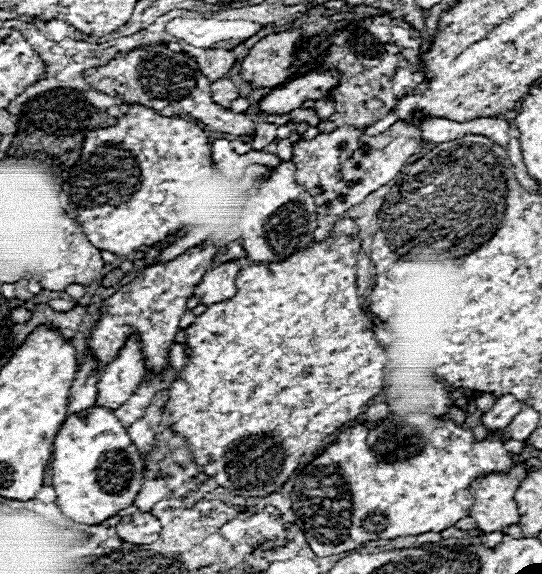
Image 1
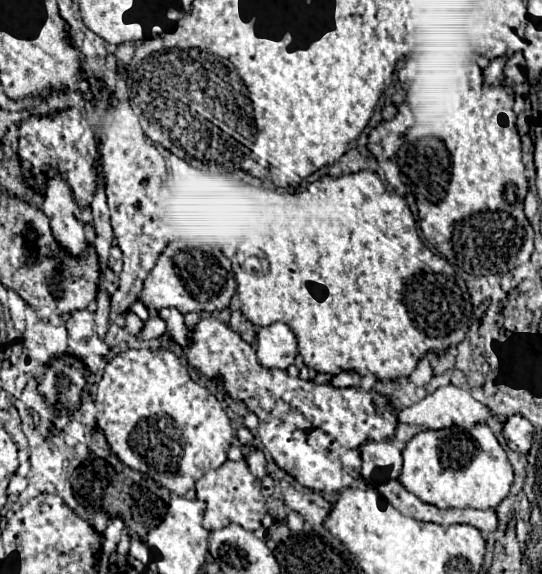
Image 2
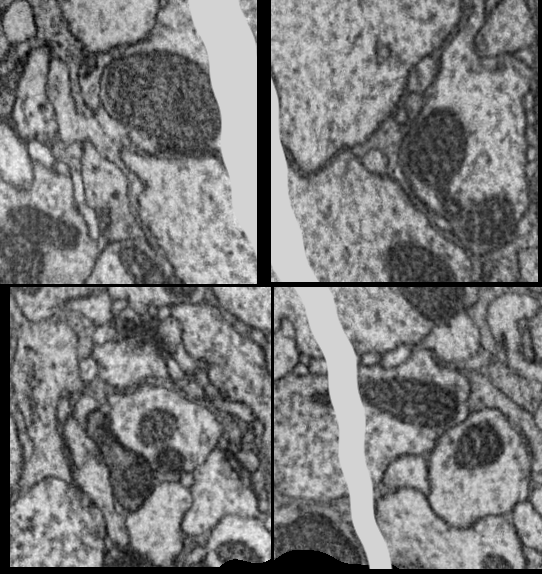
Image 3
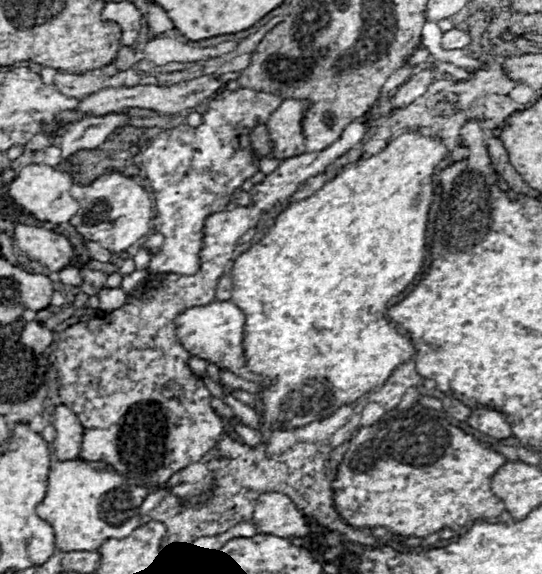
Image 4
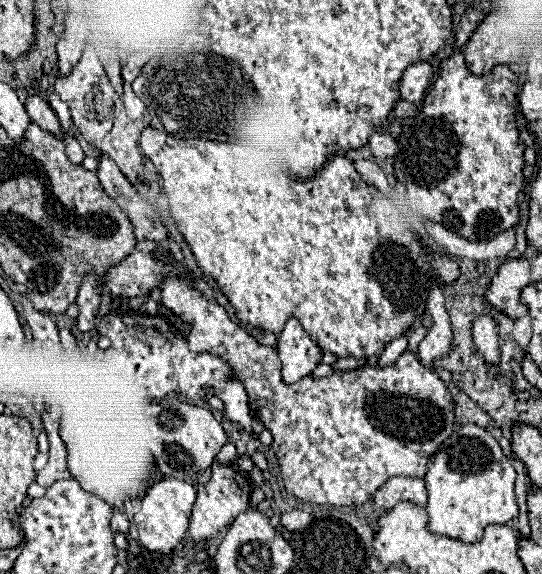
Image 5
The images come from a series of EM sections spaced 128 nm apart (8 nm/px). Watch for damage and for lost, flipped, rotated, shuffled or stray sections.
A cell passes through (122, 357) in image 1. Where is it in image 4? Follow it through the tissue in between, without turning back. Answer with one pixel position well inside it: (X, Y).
(69, 434)

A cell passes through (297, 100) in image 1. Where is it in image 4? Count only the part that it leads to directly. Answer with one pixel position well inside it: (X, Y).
(443, 3)

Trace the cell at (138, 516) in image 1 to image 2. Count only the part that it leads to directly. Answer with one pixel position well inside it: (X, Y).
(519, 431)

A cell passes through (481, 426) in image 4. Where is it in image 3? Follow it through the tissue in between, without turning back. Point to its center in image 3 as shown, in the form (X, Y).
(424, 74)

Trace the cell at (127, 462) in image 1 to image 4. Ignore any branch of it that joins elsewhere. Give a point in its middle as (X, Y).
(86, 503)

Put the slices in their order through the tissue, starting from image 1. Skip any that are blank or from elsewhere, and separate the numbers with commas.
1, 2, 3, 5, 4

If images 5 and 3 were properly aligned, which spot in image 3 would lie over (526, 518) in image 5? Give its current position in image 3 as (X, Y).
(540, 509)

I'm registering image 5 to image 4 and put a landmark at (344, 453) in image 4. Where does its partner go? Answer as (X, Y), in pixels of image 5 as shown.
(442, 226)

